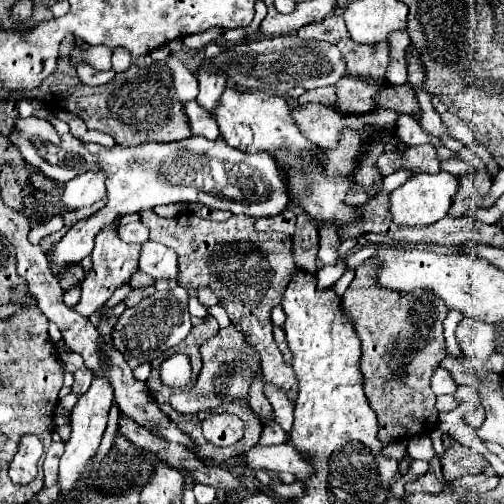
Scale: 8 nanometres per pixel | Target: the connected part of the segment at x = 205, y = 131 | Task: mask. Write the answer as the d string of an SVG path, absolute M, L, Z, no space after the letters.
M196 101L188 103L184 107L184 113L188 117L188 127L192 129L194 135L202 135L202 137L208 137L208 139L216 139L218 137L218 125L216 121L210 119L210 115L206 115L206 111L202 111Z

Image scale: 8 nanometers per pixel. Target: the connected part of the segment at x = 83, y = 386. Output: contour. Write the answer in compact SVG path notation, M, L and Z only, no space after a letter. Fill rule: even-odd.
M85 366L78 369L76 373L74 373L74 384L72 385L72 393L78 393L78 395L82 395L82 393L86 393L86 389L90 387L90 381L92 381L92 371L90 371Z

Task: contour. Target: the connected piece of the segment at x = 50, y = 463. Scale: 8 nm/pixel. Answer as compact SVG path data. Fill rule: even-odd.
M52 443L54 445L54 453L46 453L46 459L44 459L44 487L52 487L58 479L58 461L64 453L64 443Z

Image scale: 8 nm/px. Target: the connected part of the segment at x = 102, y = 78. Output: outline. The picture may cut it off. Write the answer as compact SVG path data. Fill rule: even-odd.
M86 59L78 61L76 71L78 71L80 81L86 83L86 85L104 85L104 83L108 83L114 77L114 71L98 71Z

